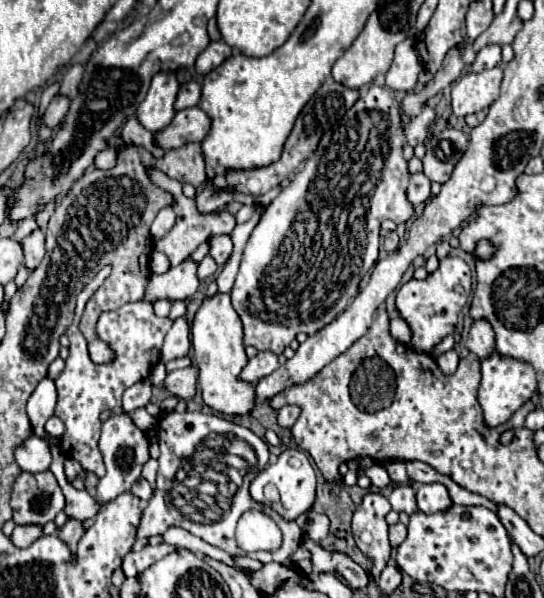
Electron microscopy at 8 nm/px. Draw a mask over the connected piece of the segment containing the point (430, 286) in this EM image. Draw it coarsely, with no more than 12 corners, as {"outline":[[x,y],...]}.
{"outline":[[459,257],[397,291],[411,347],[431,349],[453,333],[471,293]]}

